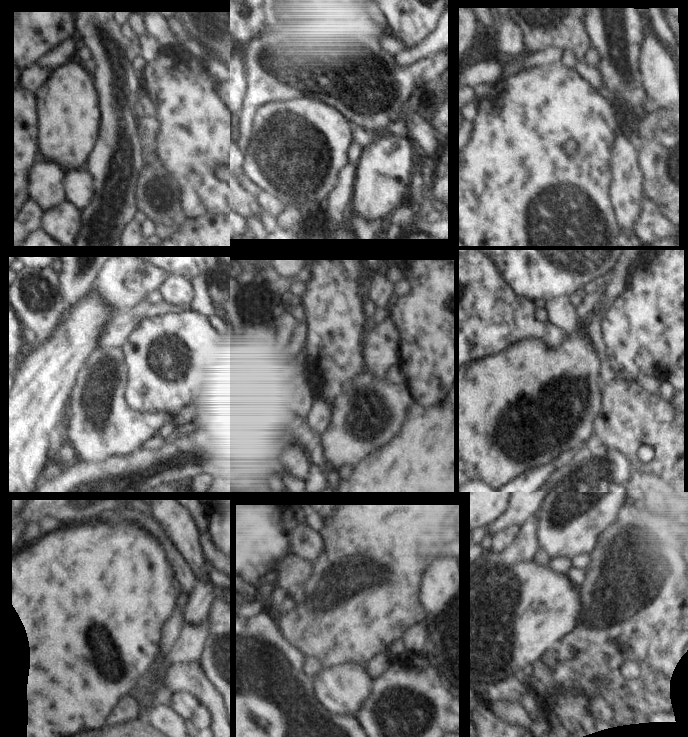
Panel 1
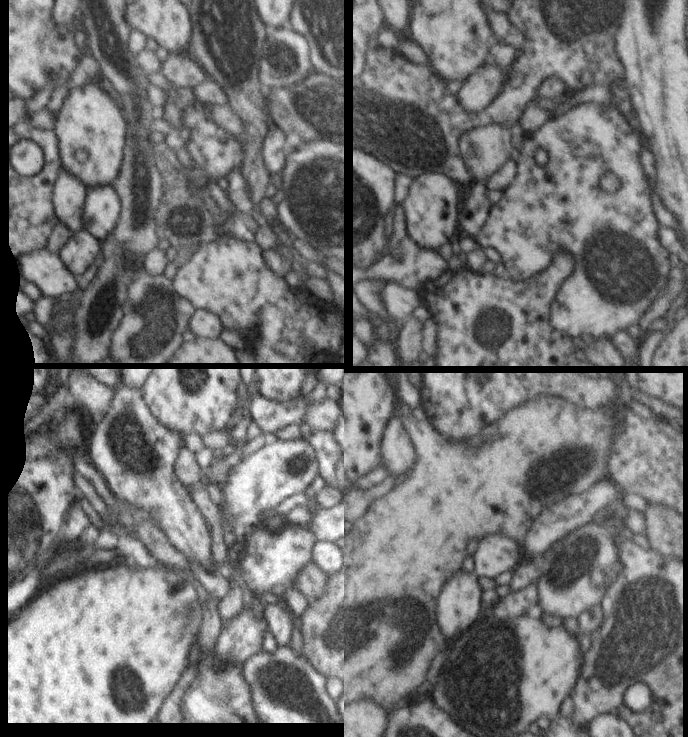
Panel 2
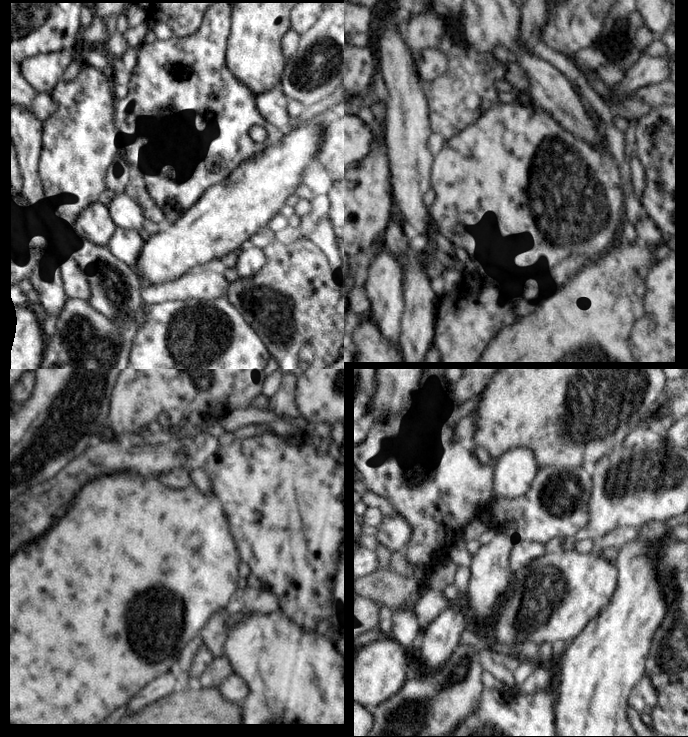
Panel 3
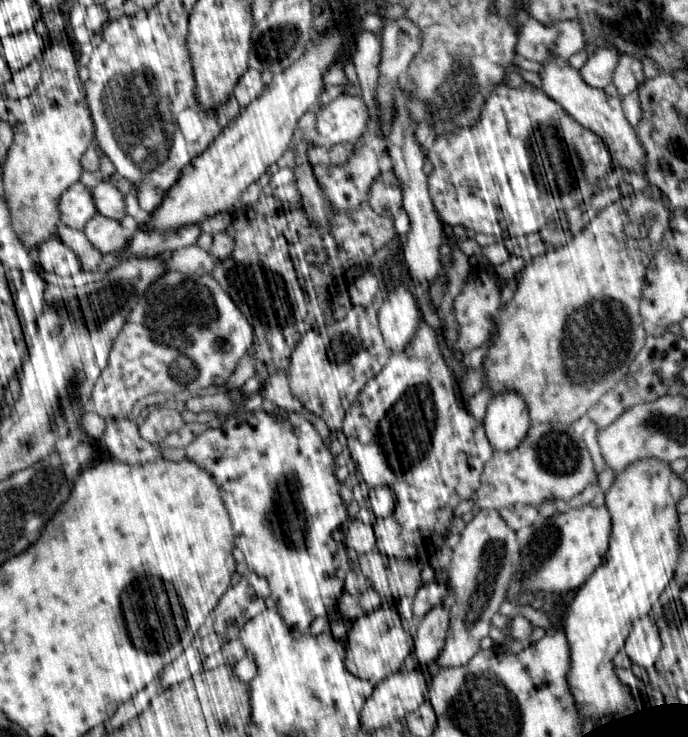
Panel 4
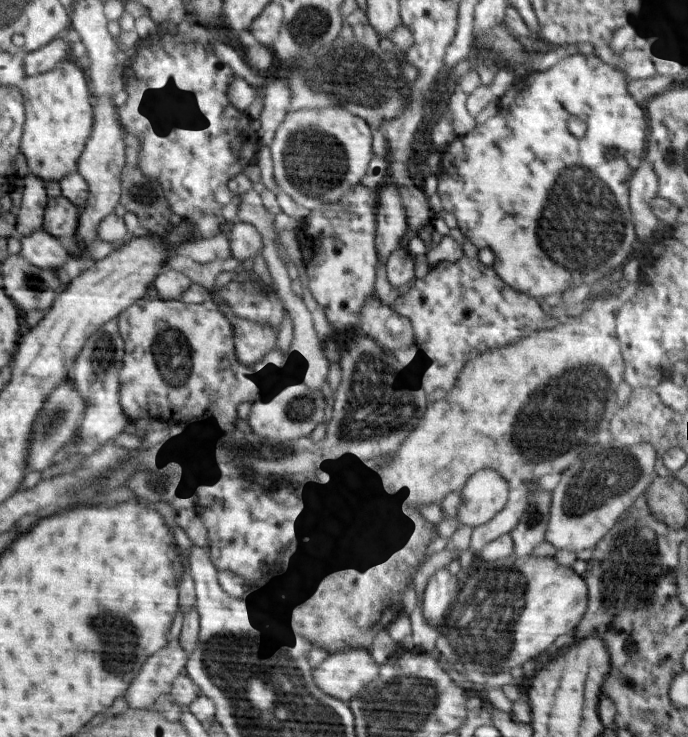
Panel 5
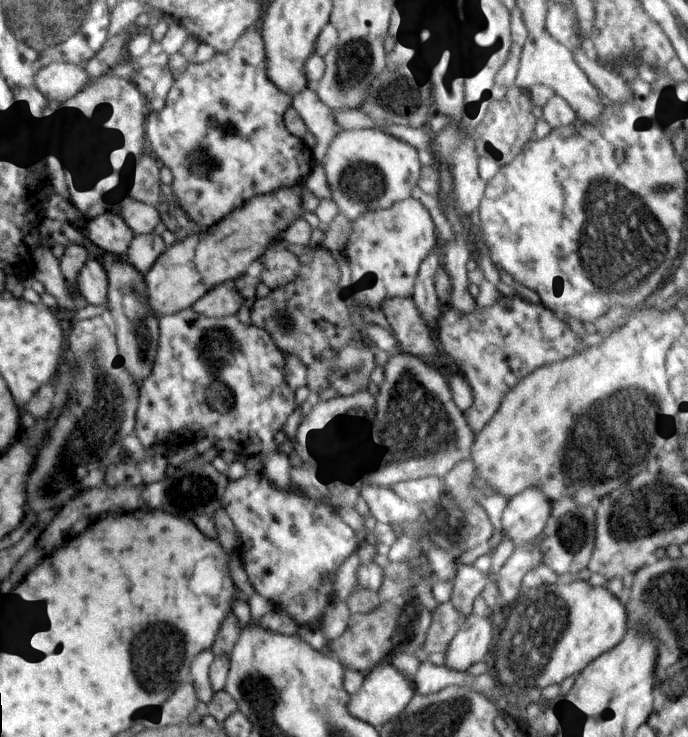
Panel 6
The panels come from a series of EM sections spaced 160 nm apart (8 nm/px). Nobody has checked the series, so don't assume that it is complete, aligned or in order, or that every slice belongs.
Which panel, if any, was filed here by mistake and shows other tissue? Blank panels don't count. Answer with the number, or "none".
none

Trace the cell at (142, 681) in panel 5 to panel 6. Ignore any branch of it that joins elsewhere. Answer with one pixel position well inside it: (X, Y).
(177, 710)

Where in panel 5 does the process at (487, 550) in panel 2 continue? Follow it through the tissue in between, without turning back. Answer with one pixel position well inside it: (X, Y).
(486, 494)

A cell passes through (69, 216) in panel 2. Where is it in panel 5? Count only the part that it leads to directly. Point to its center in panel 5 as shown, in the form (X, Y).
(31, 219)

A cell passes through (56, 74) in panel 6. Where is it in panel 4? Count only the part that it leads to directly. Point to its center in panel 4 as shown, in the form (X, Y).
(19, 51)

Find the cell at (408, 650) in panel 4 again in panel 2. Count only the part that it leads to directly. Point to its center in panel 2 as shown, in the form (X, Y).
(357, 730)

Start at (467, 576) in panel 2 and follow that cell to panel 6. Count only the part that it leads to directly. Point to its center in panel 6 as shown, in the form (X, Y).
(473, 641)

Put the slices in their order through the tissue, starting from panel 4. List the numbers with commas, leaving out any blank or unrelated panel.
4, 3, 6, 5, 1, 2

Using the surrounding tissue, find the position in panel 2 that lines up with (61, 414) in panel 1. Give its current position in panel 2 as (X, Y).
(95, 442)

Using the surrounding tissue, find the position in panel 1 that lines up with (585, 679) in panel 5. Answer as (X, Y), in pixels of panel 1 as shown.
(596, 679)

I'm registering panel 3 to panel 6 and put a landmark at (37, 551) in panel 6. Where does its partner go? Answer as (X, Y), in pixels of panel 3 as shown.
(17, 526)

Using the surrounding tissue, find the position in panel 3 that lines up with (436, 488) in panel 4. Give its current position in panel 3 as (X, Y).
(452, 521)

